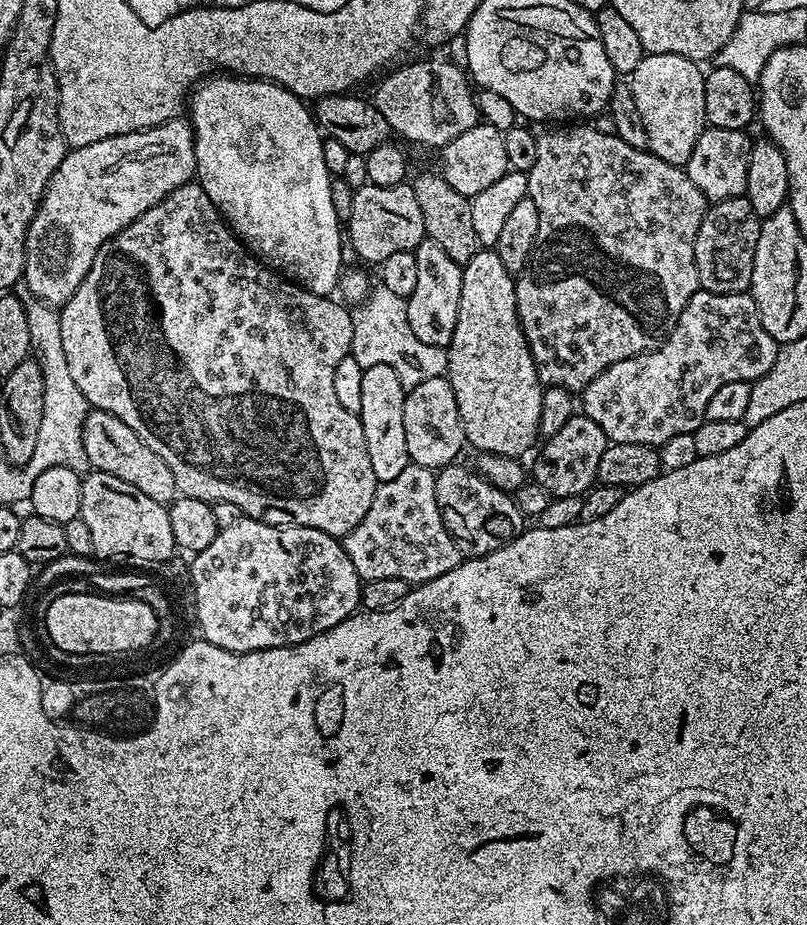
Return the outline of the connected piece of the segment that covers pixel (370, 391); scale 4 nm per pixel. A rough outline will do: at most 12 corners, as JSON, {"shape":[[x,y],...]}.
{"shape":[[390,366],[362,374],[366,450],[385,484],[409,464],[406,389]]}

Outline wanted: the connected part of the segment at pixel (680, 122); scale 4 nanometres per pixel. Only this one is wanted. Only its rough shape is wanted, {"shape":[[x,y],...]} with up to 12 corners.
{"shape":[[646,54],[634,102],[662,162],[687,165],[708,124],[705,73]]}

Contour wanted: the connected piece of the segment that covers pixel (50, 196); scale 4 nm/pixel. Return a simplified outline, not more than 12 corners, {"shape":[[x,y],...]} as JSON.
{"shape":[[191,123],[71,149],[22,277],[63,306],[106,241],[195,177]]}

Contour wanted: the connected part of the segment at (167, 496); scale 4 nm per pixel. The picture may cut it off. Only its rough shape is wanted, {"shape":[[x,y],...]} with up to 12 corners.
{"shape":[[89,411],[85,461],[167,506],[170,466],[109,412]]}

